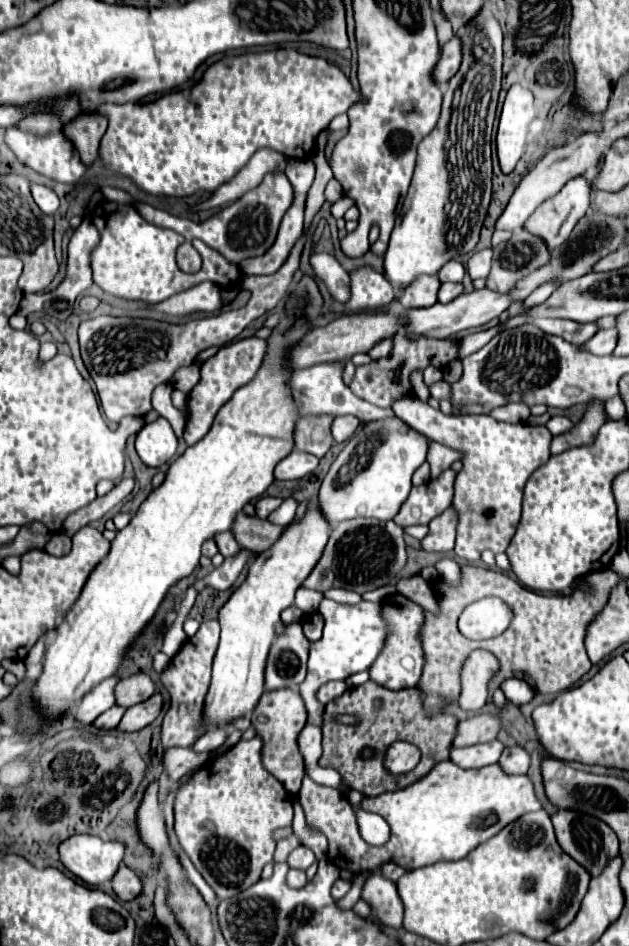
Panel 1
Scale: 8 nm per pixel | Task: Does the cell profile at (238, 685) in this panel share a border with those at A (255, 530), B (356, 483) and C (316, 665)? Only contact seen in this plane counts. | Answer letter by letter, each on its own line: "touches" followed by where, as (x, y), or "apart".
A: touches (272, 543)
B: touches (323, 513)
C: apart

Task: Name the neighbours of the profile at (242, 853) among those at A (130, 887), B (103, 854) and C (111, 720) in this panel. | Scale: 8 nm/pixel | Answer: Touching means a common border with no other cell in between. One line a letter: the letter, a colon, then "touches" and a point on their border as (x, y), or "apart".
A: apart
B: apart
C: apart

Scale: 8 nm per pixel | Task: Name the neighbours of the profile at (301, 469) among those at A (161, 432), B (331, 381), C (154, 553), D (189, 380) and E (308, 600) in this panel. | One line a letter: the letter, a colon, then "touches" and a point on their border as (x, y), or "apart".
A: apart
B: apart
C: touches (279, 462)
D: apart
E: apart

